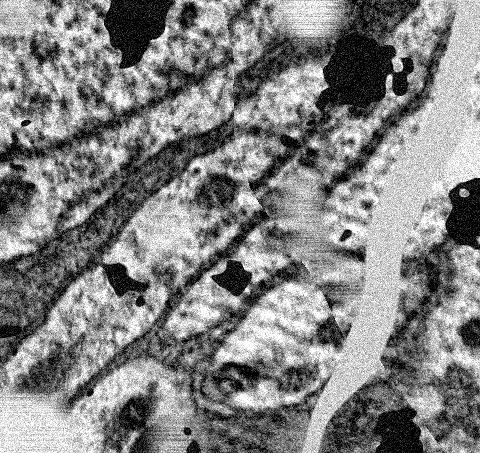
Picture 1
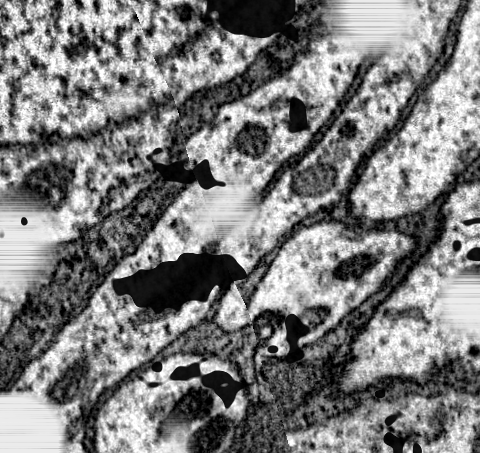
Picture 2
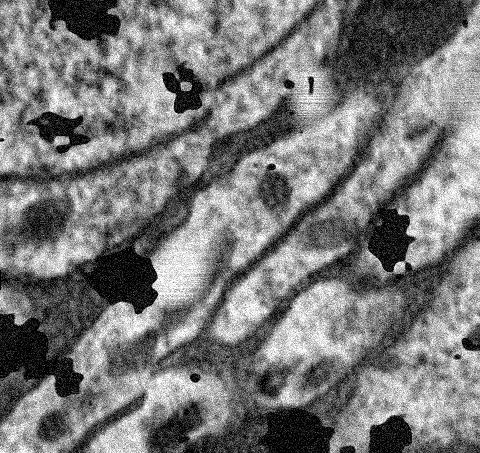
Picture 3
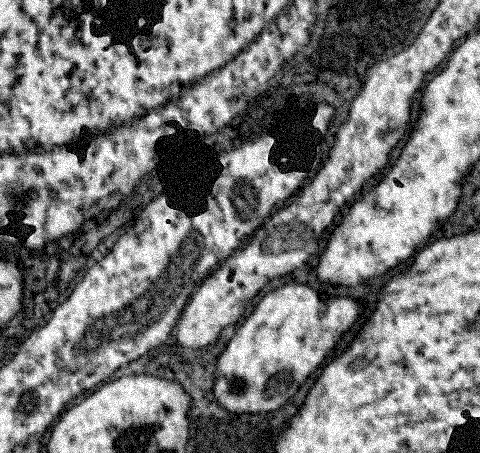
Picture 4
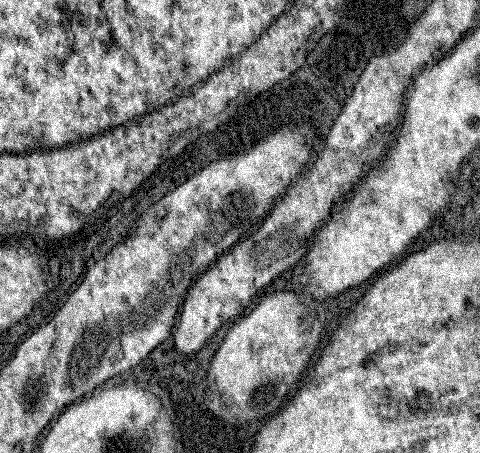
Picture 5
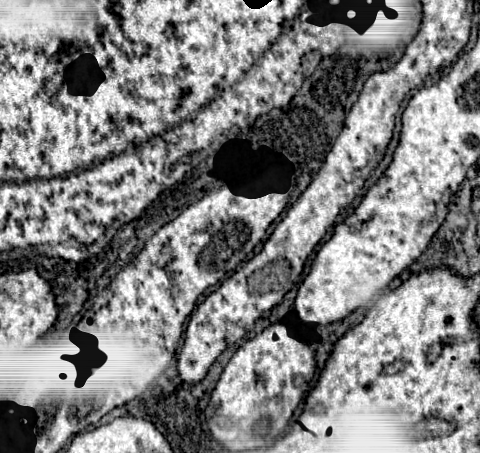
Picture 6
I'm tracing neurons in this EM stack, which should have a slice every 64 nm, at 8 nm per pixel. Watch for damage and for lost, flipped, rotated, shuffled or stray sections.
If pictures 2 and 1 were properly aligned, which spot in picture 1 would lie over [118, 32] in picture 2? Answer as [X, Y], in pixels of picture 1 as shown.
[74, 44]

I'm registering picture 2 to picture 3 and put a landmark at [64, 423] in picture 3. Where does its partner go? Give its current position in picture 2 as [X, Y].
[73, 389]

